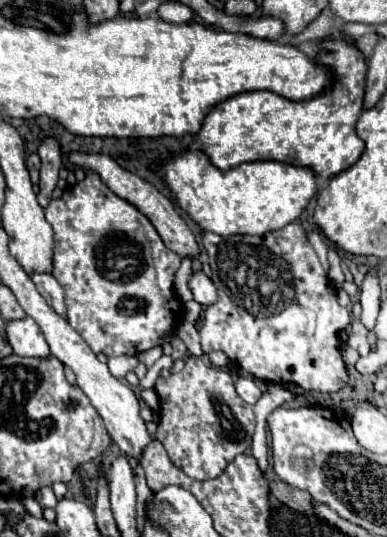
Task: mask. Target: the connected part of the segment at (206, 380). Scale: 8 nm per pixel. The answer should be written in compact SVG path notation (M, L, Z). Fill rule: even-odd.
M188 357L186 365L180 373L174 373L170 377L158 377L156 385L154 385L158 397L160 397L160 423L158 423L158 431L156 431L156 439L164 445L170 461L182 469L188 477L192 479L214 479L218 477L226 465L240 453L244 453L246 447L252 445L252 435L254 435L254 409L252 405L244 403L236 389L234 389L234 381L230 377L230 373L212 367L206 359L198 359L198 357Z

